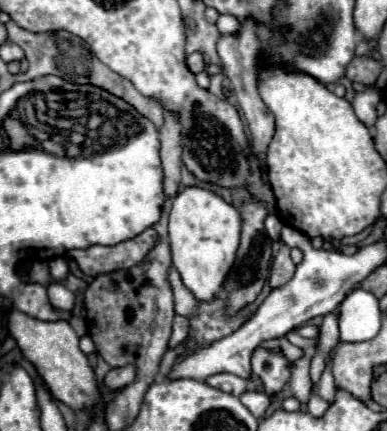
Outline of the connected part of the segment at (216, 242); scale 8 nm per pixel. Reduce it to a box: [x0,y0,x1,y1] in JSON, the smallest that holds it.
[169,186,239,300]

